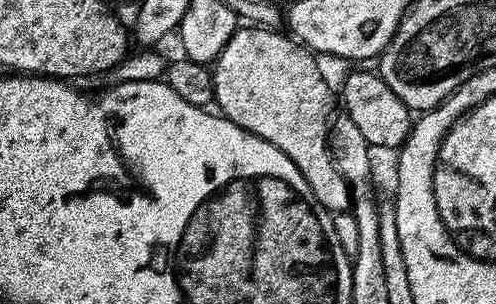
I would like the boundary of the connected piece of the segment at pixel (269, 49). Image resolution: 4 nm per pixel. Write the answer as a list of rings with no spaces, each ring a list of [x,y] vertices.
[[[253,24],[243,25],[232,36],[232,40],[224,44],[220,56],[212,64],[213,101],[230,122],[235,122],[240,128],[280,148],[280,152],[284,152],[284,156],[288,156],[288,160],[292,160],[292,164],[300,168],[304,180],[308,180],[308,188],[312,188],[316,200],[320,200],[322,207],[337,212],[350,206],[350,187],[334,167],[330,150],[326,146],[328,119],[332,114],[330,105],[336,102],[336,98],[335,95],[334,98],[330,95],[330,86],[326,83],[317,61],[319,62],[319,59],[311,51],[303,48],[293,37],[285,33]]]

